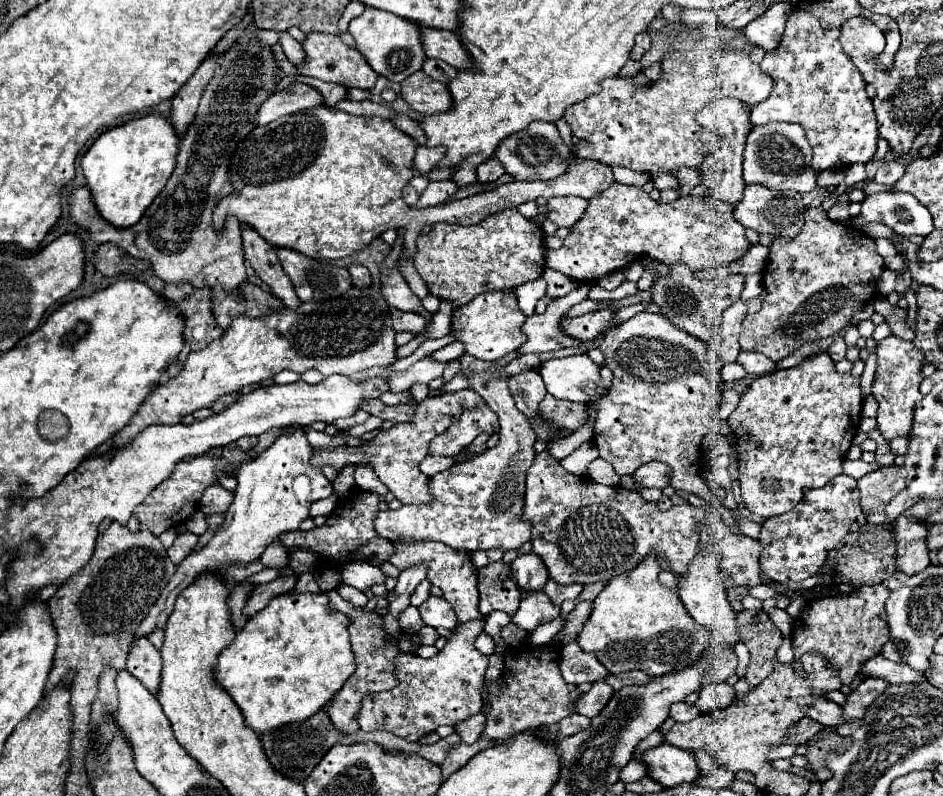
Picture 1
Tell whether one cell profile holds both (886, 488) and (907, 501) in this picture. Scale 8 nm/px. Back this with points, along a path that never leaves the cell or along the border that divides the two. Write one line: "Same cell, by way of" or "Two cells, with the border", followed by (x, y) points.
Two cells, with the border (890, 523), (889, 520), (886, 519), (884, 513), (885, 506), (896, 495), (898, 495), (900, 491), (903, 491), (906, 488)

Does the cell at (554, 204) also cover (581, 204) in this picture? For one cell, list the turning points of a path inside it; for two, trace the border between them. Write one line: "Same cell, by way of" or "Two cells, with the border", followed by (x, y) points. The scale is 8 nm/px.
Same cell, by way of (567, 209)

